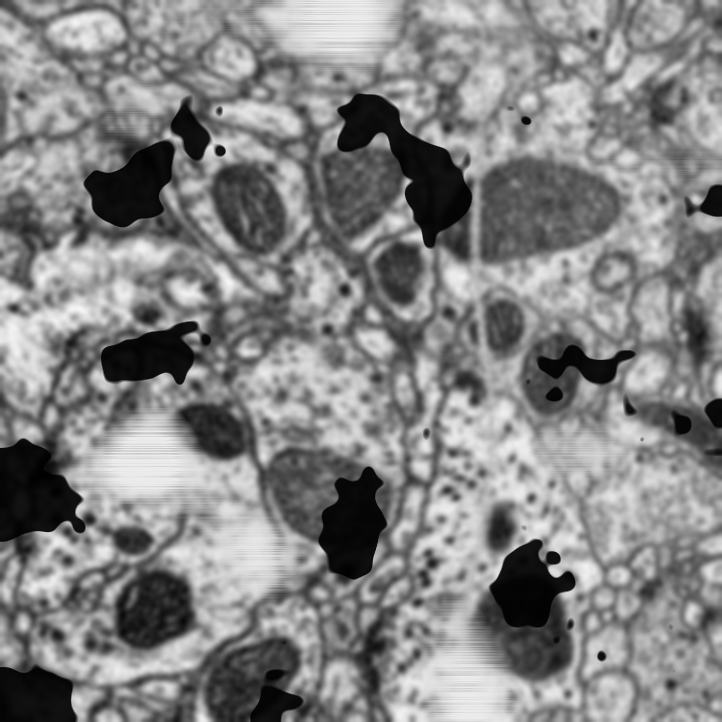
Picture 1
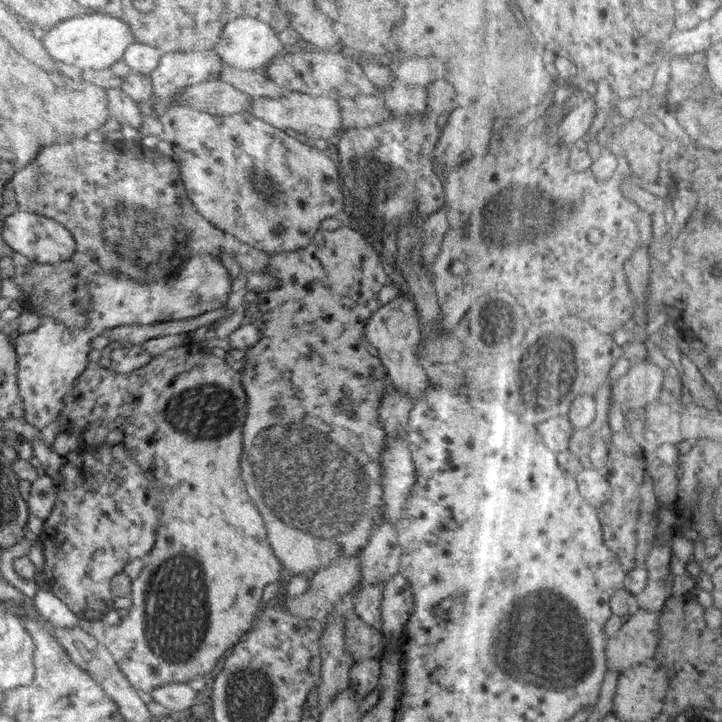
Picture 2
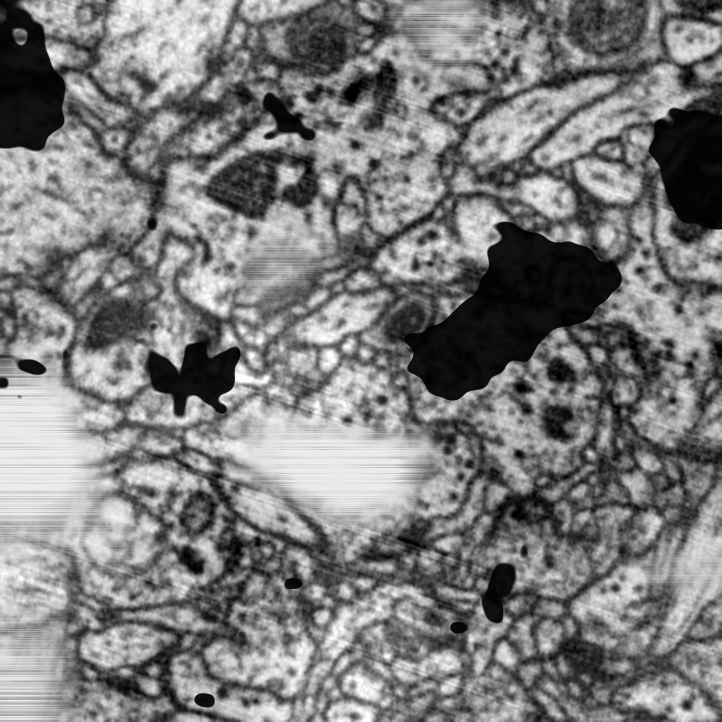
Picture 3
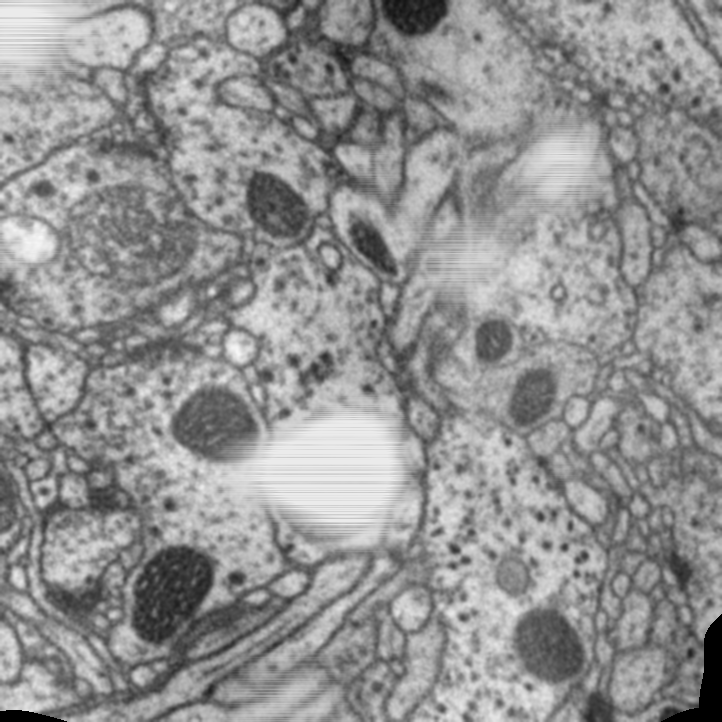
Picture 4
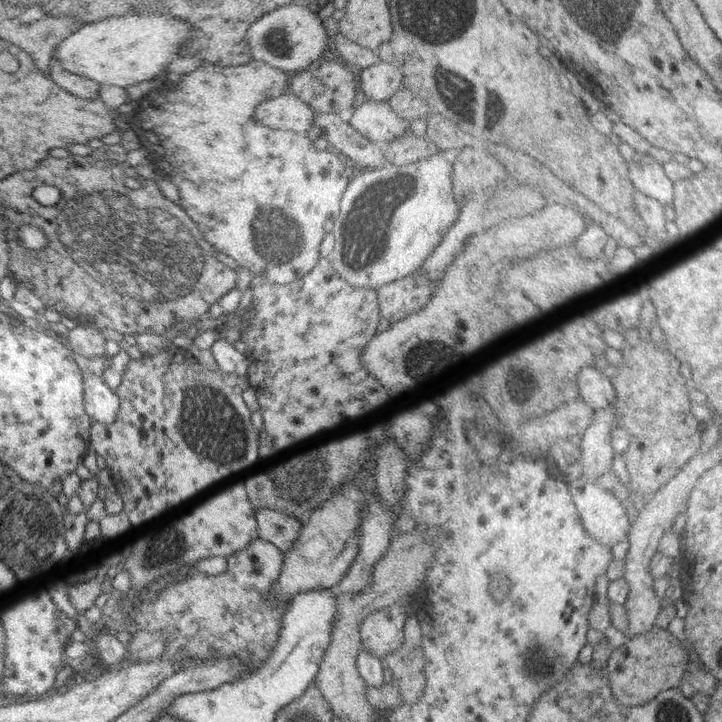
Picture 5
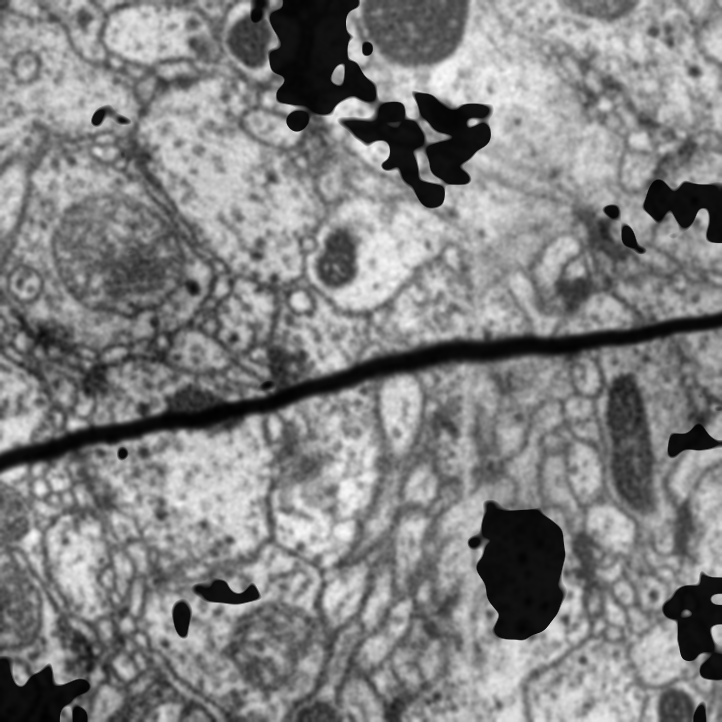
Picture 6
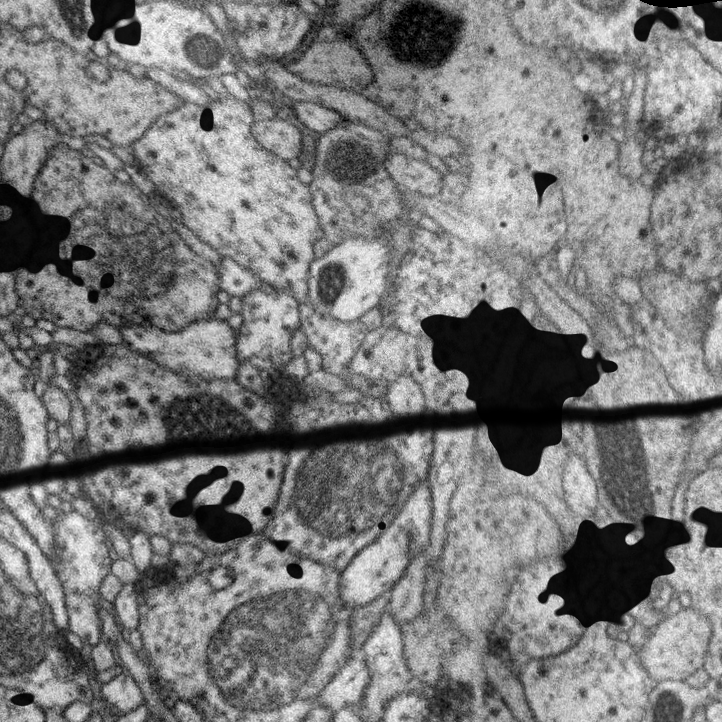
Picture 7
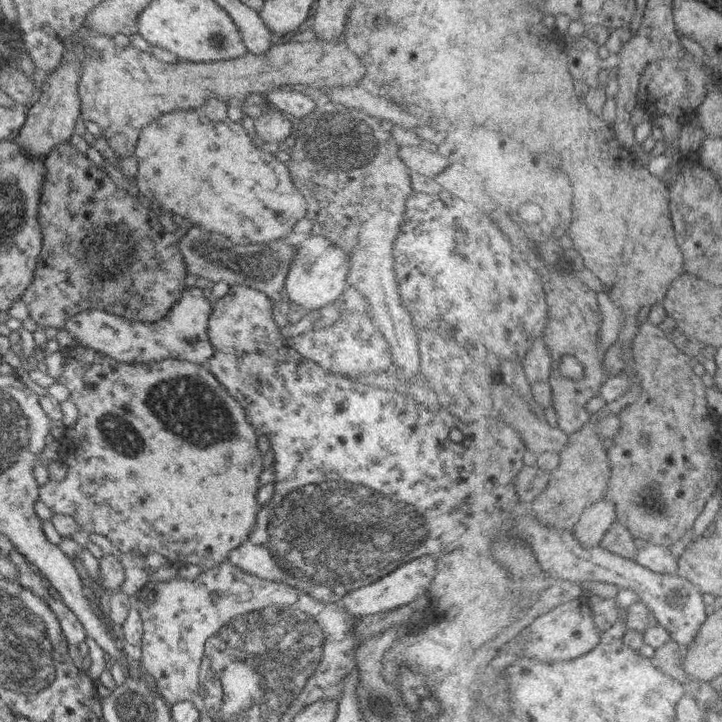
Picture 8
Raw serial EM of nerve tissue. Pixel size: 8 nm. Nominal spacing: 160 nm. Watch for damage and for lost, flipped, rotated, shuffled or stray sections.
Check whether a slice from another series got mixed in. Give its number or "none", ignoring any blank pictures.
3

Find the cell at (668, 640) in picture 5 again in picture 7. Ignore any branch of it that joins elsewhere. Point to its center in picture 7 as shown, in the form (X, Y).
(678, 649)

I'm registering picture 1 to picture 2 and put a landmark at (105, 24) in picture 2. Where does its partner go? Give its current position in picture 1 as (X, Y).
(112, 15)

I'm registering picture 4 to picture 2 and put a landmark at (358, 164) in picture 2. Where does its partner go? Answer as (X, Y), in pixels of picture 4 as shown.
(348, 160)

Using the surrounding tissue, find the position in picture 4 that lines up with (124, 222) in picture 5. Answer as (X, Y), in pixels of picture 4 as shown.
(123, 214)

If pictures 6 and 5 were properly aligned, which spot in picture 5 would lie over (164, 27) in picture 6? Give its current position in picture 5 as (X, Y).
(165, 39)

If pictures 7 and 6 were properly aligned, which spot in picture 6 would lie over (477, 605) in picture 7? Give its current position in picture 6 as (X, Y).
(471, 612)

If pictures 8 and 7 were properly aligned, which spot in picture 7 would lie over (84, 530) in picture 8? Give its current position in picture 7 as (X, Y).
(77, 501)

